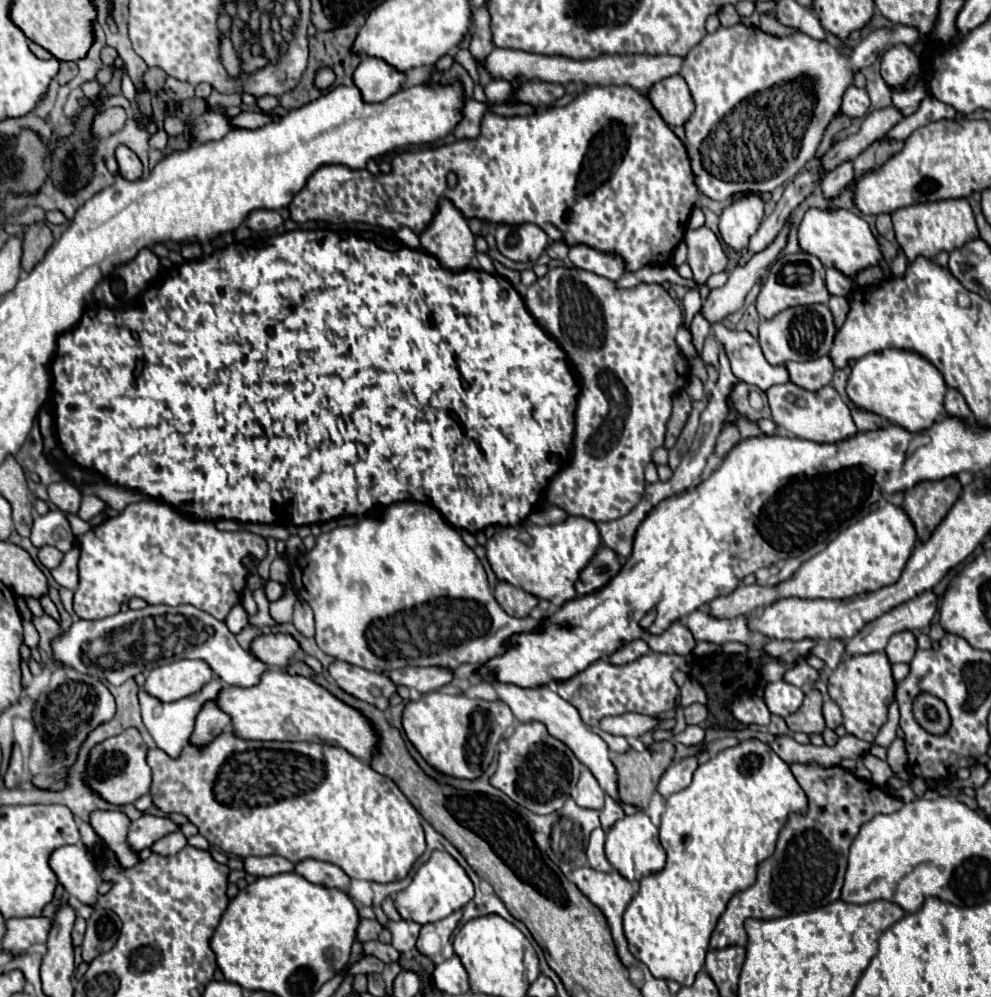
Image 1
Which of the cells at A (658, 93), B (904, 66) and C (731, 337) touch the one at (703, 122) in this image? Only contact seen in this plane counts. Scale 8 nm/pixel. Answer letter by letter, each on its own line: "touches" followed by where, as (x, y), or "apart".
A: touches (691, 96)
B: touches (896, 44)
C: apart

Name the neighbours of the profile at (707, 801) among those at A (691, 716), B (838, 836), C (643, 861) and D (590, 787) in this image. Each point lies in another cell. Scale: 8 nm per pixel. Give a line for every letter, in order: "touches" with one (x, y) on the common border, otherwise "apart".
A: apart
B: touches (769, 855)
C: touches (665, 857)
D: apart

